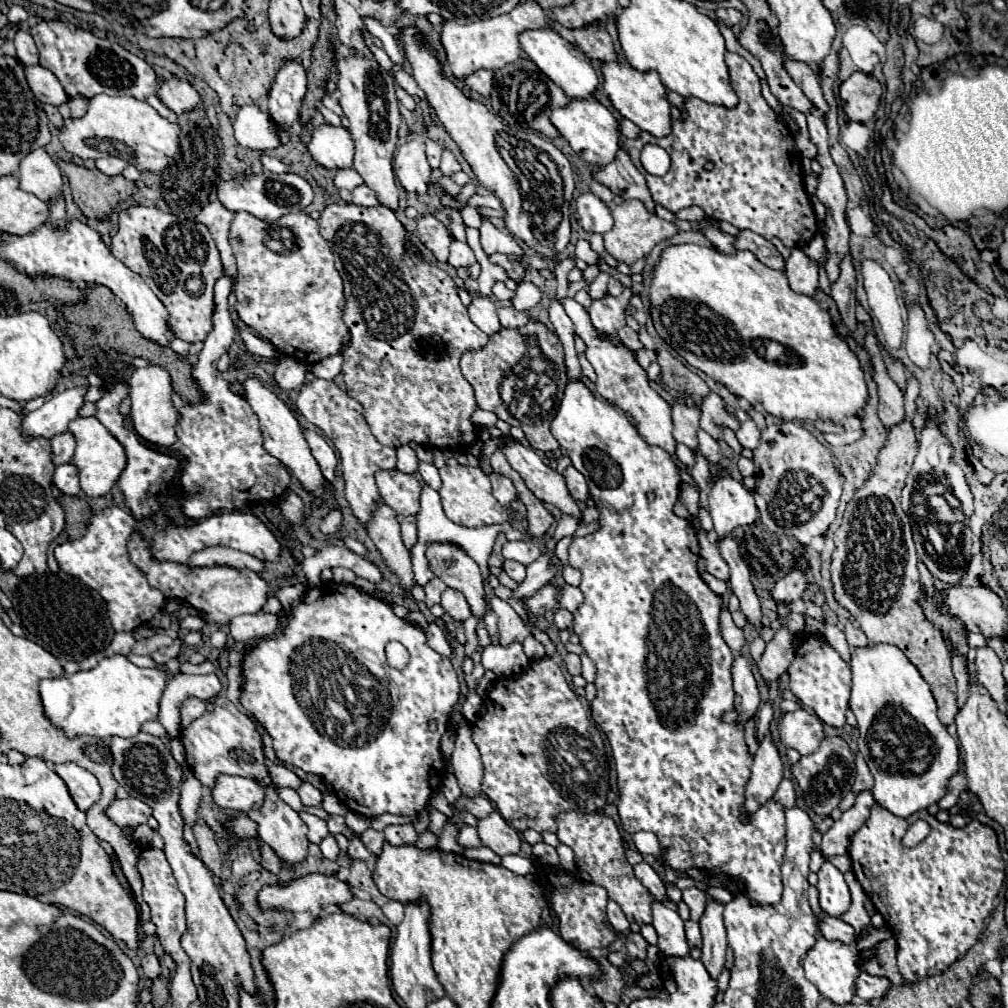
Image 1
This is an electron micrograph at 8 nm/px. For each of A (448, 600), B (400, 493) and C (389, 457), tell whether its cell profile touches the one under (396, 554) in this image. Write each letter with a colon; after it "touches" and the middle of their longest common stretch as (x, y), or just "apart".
A: apart
B: touches (391, 508)
C: touches (374, 514)

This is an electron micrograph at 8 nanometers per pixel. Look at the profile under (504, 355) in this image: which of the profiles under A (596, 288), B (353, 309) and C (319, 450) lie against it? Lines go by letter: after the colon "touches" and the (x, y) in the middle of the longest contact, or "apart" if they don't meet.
A: apart
B: touches (464, 375)
C: apart

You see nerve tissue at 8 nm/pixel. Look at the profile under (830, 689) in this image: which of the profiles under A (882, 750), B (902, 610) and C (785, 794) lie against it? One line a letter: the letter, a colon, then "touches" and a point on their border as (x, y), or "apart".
A: touches (850, 684)
B: apart
C: apart

